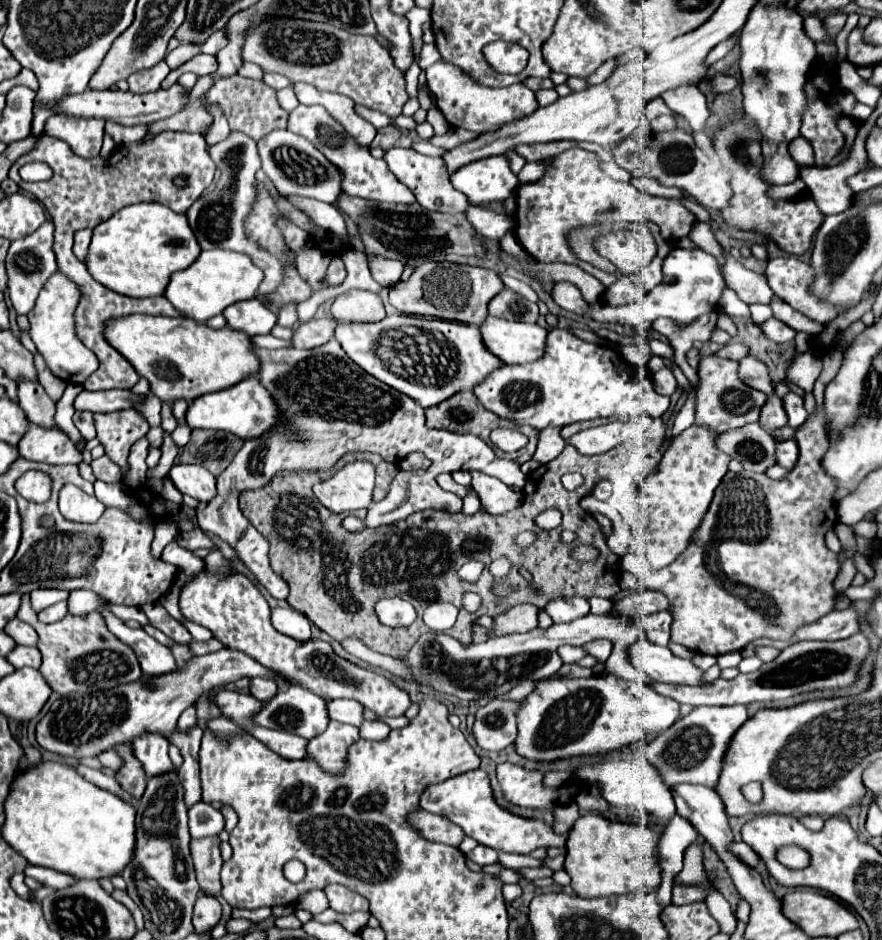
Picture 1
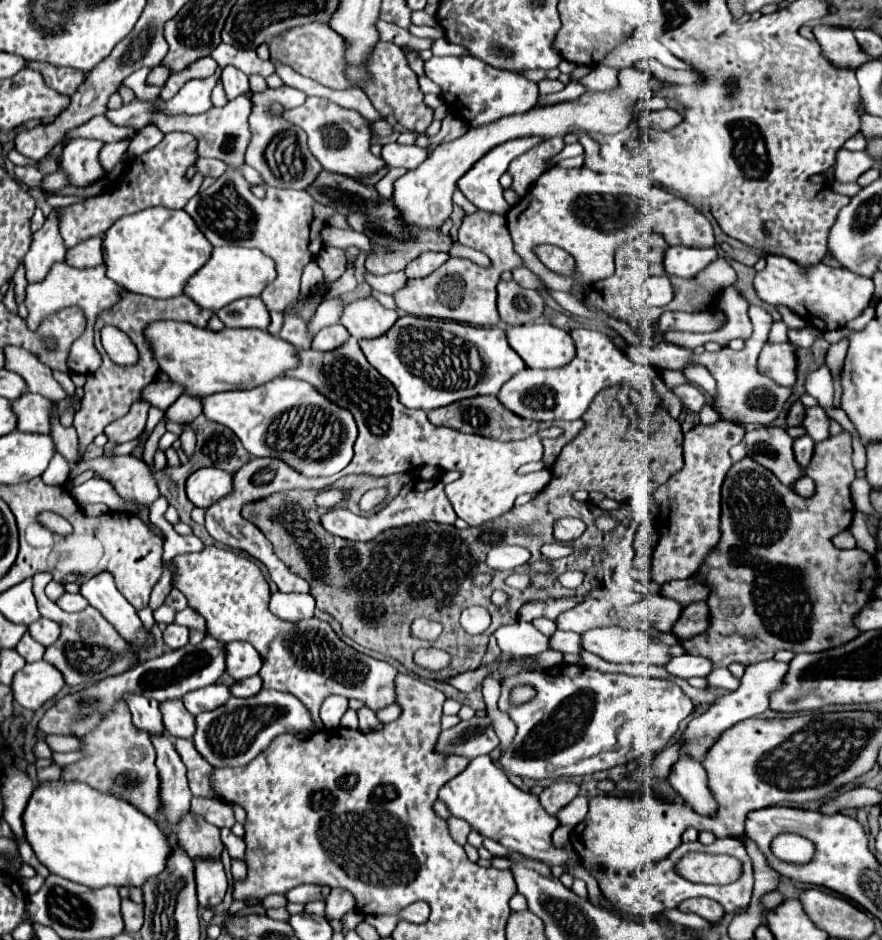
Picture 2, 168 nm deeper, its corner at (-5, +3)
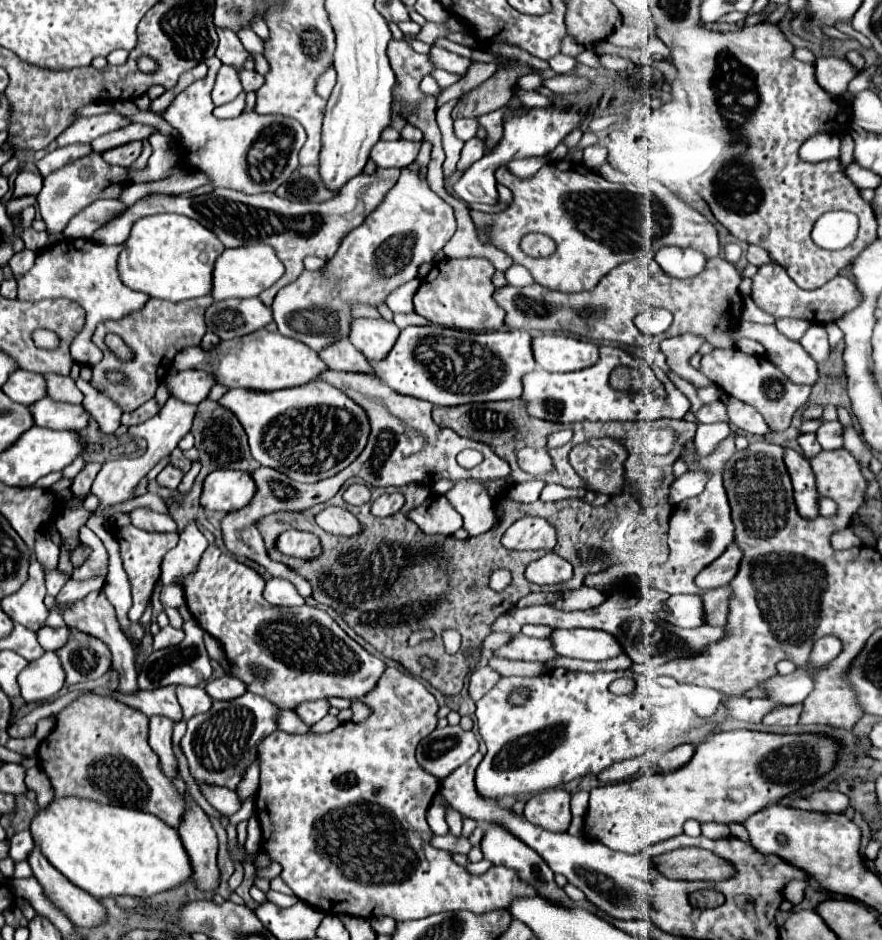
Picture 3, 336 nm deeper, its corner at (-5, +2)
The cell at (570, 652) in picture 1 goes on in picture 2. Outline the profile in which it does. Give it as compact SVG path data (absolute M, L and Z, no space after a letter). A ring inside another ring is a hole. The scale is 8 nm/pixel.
M514 622L514 624L506 624L500 626L494 632L498 646L502 648L502 652L506 654L514 654L514 656L532 656L532 654L540 654L550 650L550 638L544 636L542 632L538 632L532 624L528 622Z

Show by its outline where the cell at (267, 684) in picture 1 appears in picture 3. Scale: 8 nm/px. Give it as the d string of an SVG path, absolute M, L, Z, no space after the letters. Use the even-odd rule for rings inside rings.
M222 675L220 679L212 679L206 683L204 691L214 699L214 701L228 701L228 699L236 699L242 693L246 693L246 687L242 685L242 681L238 681L236 677L230 675Z

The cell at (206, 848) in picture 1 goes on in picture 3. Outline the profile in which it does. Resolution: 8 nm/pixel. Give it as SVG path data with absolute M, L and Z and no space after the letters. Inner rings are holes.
M86 693L74 699L66 709L58 713L58 721L52 733L38 747L38 763L52 783L54 797L80 797L102 805L136 809L160 817L170 827L178 827L184 805L174 789L170 789L168 777L158 765L158 755L146 741L146 721L148 717L142 717L142 713L138 713L136 709L122 705L120 701L110 701L108 697Z

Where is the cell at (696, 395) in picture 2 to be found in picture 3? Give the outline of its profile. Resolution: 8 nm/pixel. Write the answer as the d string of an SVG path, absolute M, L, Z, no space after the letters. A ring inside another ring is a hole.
M710 403L710 405L704 405L704 407L696 413L696 419L698 419L698 423L718 423L718 421L730 423L724 403Z

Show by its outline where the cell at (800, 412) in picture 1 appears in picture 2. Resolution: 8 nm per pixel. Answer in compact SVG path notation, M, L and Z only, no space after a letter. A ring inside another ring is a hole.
M820 406L806 408L806 418L804 418L802 426L806 428L808 436L812 440L816 440L816 442L826 440L826 436L830 436L828 434L828 416L826 416L826 412Z

